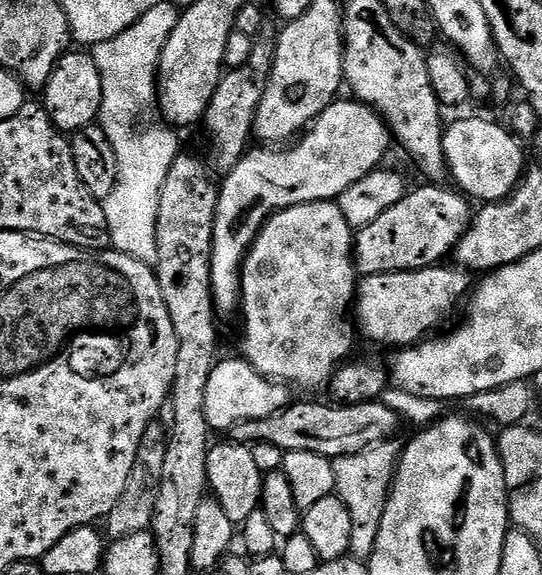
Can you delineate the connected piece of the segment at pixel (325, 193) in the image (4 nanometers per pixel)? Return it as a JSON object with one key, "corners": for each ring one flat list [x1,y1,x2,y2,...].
{"corners":[[354,98,336,99,335,103,329,105,325,111,323,111,318,118,312,122,310,128,306,132,302,133,290,146,258,146,259,148,252,147,241,158,241,162,237,162,237,166,233,166,233,170,226,173,222,177,221,187,219,191,219,201,216,206,215,225,213,226,212,236,212,250,211,250,211,292,215,296,215,310,220,316,229,316,234,311,235,313,240,309,242,303,242,269,243,261,251,247,251,243,254,242,256,236,259,235,259,231,263,229,264,224,274,214,274,212,280,212,286,208,292,208,298,204,308,204,314,200,329,200,332,202,338,201,345,194,345,190,349,190,349,186,353,186,353,182,361,182,361,178,365,178,369,173,376,171,380,167,379,164,383,160,383,155,387,152,387,147,393,144,393,137,388,129,387,123,384,122,383,117,379,115,375,109,370,108,367,104,361,104]]}

